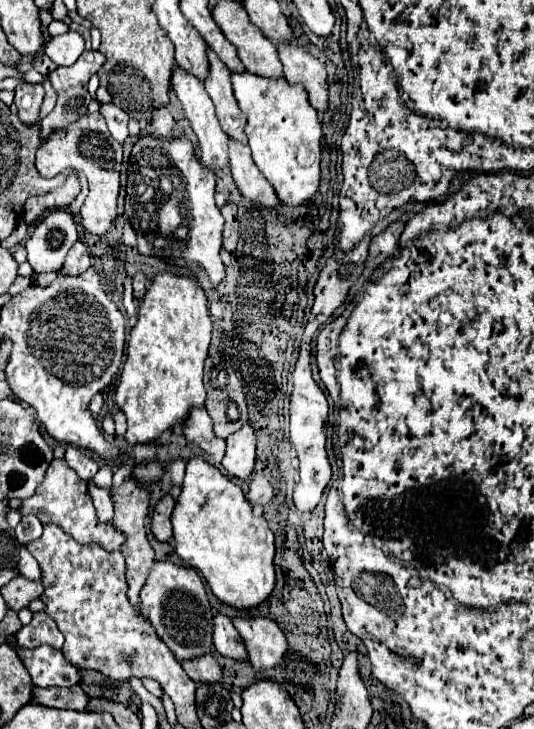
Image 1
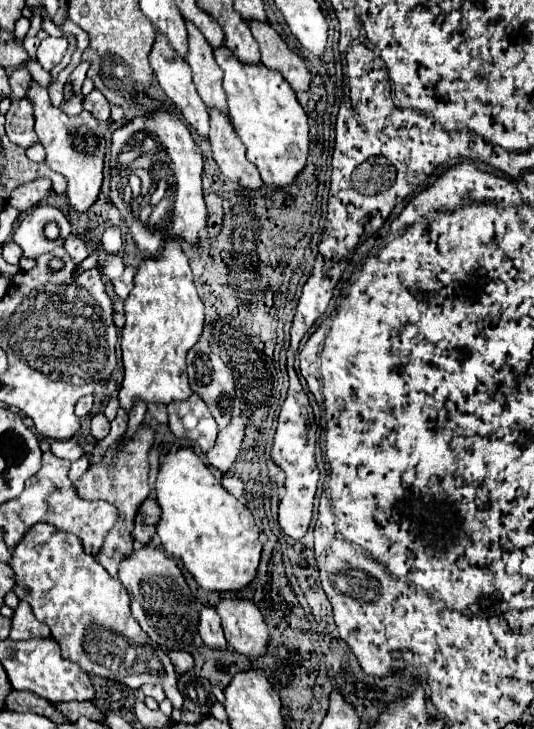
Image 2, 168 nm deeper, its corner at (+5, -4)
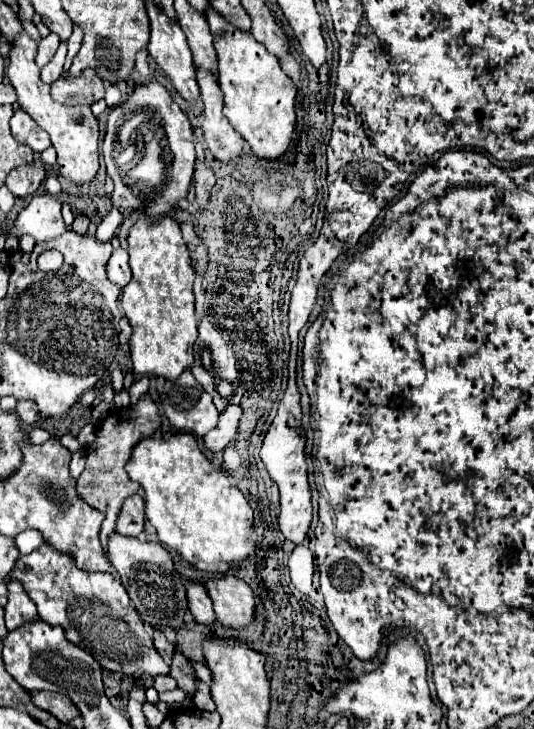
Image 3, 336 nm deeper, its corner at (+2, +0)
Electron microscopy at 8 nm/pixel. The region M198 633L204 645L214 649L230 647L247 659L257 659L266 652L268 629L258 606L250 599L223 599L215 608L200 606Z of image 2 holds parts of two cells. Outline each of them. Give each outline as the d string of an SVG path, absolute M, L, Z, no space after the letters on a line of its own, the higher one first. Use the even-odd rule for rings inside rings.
M223 599L215 610L221 618L221 627L227 647L257 659L266 652L268 629L258 606L250 599Z
M200 606L198 633L204 645L214 649L227 648L227 640L221 627L221 618L215 608Z

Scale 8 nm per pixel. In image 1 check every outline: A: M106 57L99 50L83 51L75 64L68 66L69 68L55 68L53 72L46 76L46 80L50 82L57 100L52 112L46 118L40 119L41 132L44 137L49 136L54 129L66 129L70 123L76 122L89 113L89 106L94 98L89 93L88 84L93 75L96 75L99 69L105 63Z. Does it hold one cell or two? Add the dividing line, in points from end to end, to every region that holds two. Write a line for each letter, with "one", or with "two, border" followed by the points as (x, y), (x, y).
A: one

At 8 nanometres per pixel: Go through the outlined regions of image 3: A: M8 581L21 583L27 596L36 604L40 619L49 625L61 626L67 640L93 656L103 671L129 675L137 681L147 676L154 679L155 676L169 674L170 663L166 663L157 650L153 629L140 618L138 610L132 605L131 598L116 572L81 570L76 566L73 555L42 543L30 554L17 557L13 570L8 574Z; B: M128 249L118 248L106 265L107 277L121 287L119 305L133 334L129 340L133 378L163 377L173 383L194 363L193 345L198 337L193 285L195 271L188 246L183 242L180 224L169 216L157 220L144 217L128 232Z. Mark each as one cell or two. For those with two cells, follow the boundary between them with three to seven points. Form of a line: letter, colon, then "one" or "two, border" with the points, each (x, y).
A: one
B: two, border (128, 249), (128, 265), (131, 277), (121, 288)

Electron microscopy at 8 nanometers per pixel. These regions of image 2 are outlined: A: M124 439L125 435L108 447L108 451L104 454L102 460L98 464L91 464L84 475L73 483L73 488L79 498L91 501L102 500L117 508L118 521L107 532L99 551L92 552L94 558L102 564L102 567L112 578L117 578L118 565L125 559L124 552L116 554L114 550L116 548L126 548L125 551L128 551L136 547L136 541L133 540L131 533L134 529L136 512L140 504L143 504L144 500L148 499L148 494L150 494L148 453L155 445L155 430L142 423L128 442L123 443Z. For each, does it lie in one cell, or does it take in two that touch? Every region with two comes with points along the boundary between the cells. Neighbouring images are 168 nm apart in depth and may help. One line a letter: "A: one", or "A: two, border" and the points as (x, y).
A: one

